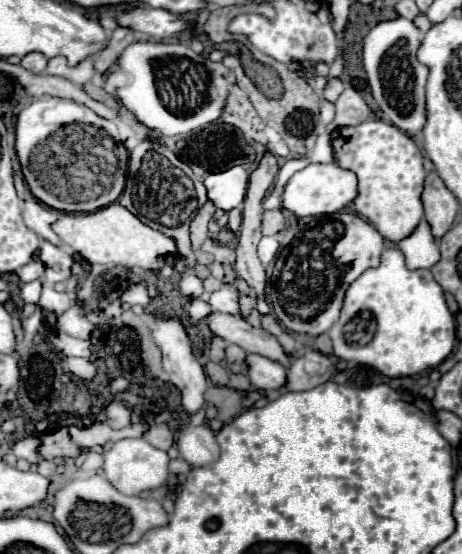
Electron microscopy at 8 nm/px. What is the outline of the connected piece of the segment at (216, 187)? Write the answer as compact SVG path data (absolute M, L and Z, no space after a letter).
M234 165L226 171L206 175L204 185L208 189L208 199L218 209L230 211L232 207L242 207L248 187L248 171L242 165Z

